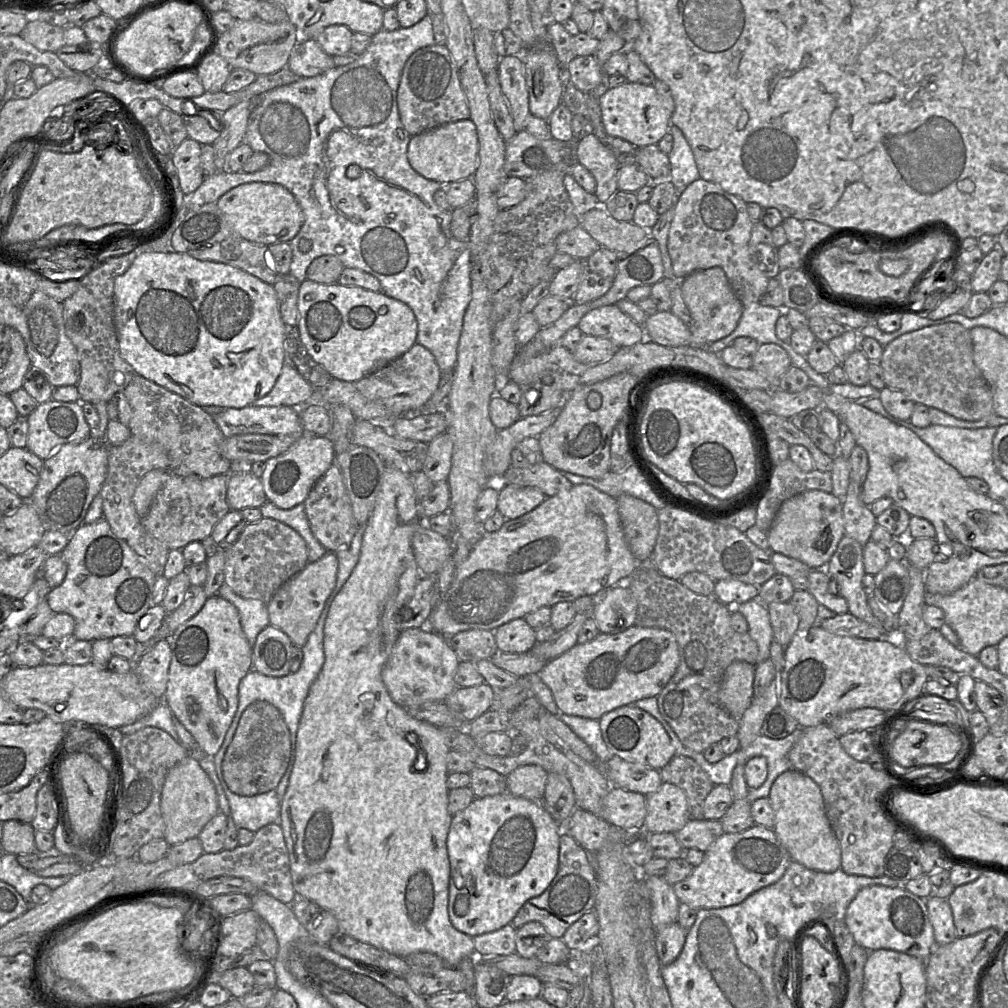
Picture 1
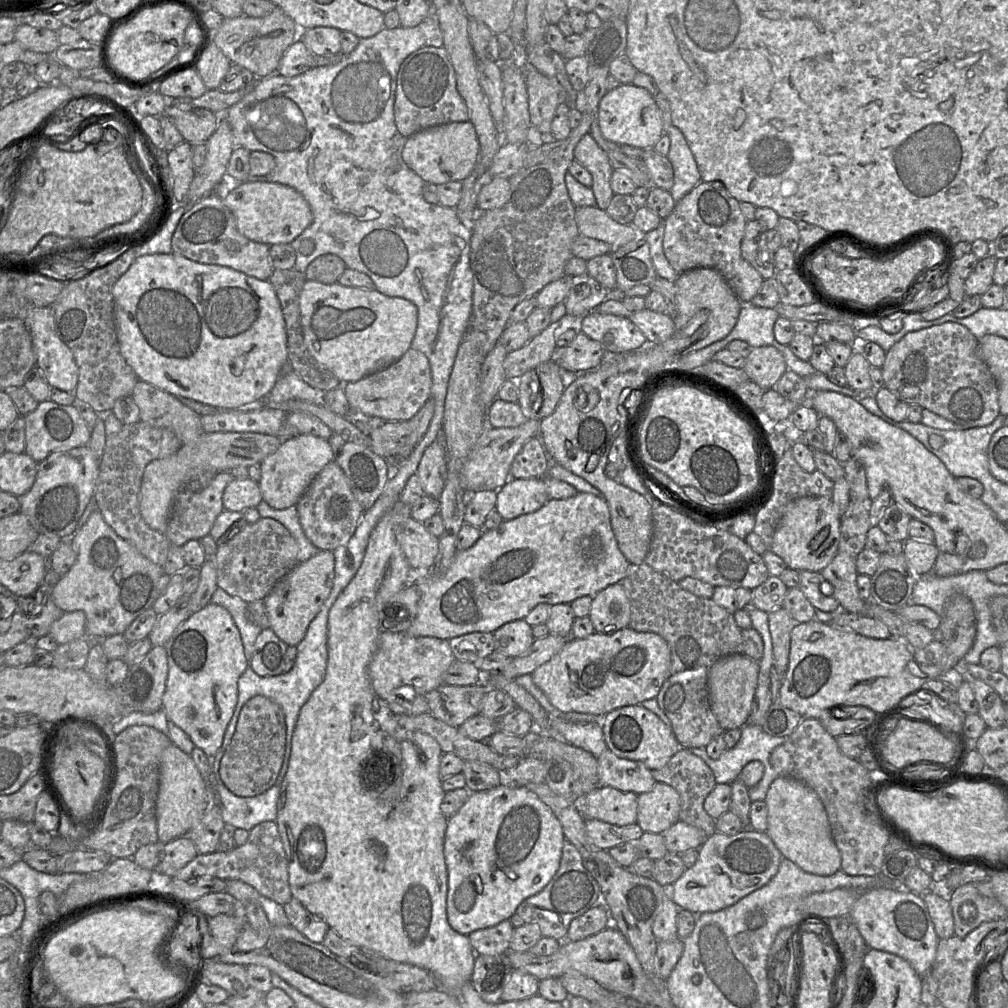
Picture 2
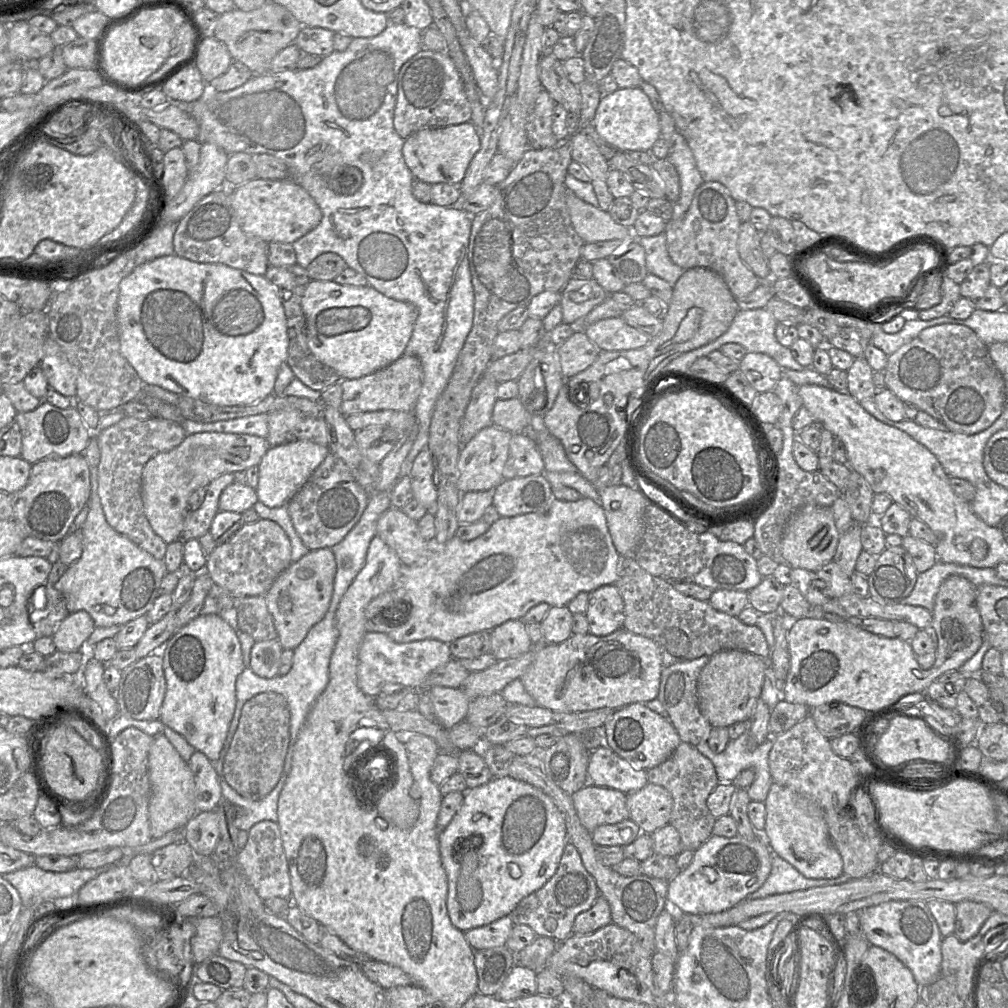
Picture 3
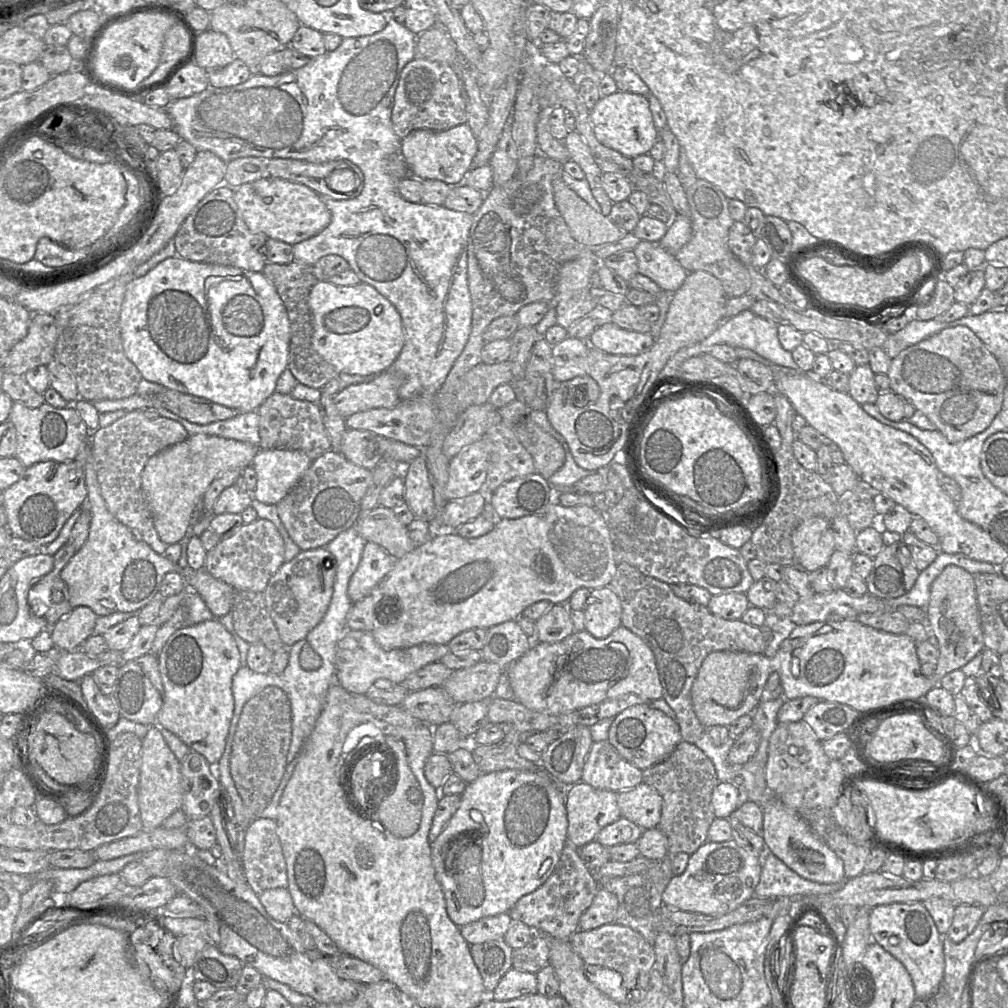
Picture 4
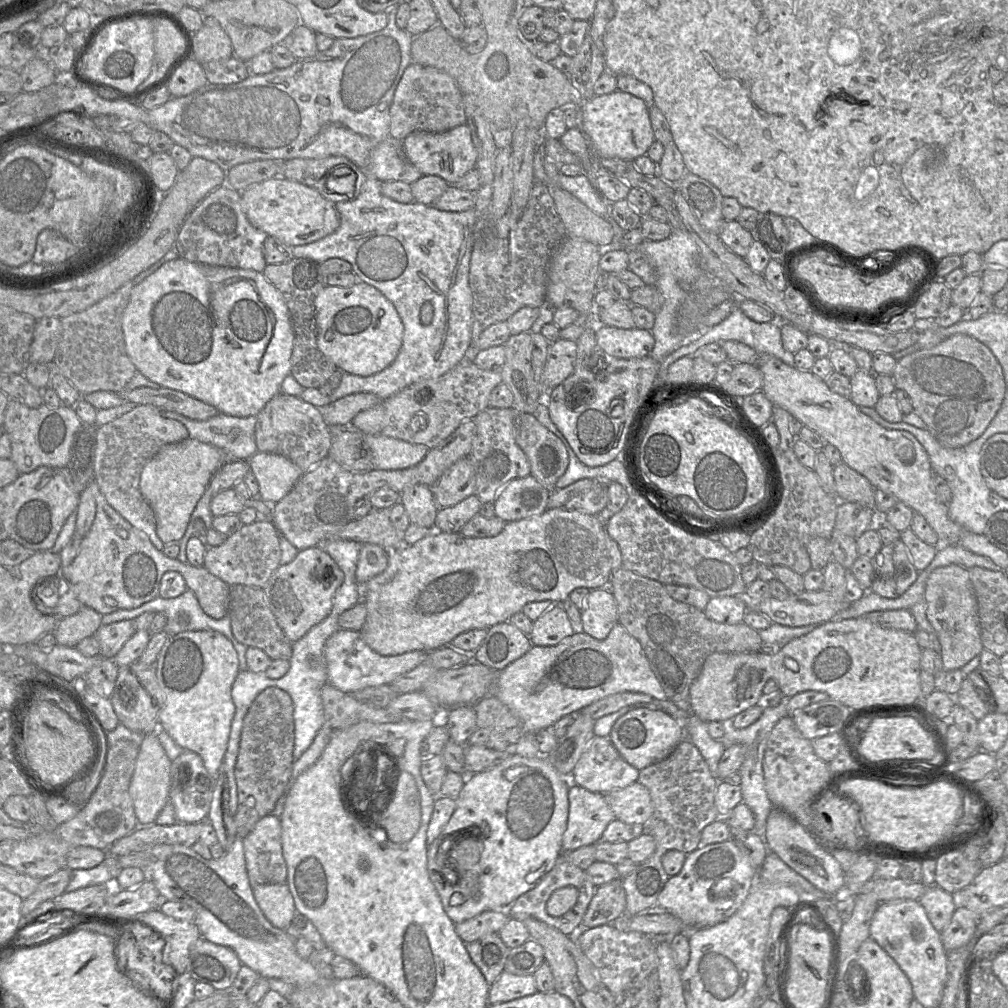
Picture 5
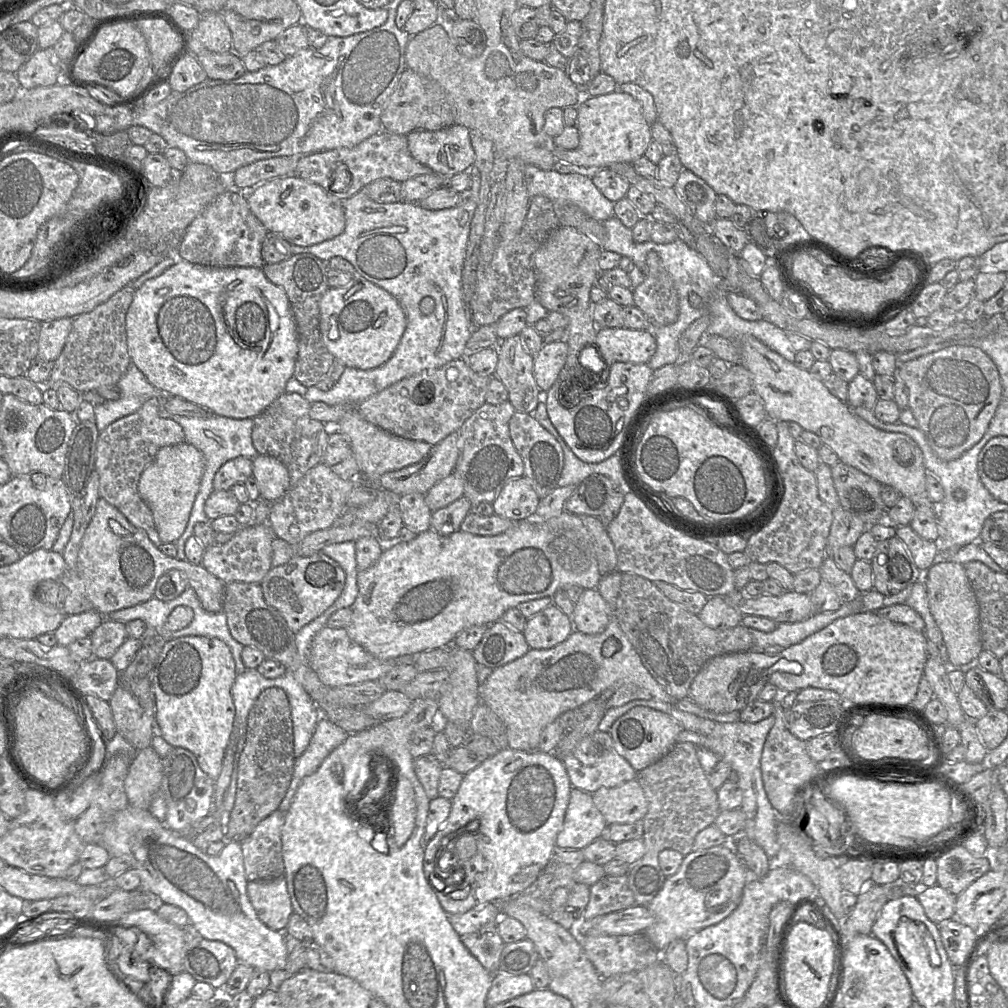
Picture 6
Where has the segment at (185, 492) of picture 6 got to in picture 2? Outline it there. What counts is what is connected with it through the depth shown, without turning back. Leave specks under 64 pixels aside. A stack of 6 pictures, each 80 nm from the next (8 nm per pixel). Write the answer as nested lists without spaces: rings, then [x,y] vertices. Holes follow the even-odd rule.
[[[204,432],[197,440],[181,445],[173,455],[151,461],[145,467],[140,489],[139,505],[144,521],[151,529],[164,534],[175,495],[191,478],[206,471],[219,473],[260,463],[274,453],[281,443],[282,439],[278,436],[260,433]]]

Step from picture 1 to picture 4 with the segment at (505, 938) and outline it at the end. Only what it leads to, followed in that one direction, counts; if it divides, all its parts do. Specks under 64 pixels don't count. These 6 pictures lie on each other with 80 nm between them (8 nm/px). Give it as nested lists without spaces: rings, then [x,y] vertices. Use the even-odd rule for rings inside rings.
[[[502,913],[466,924],[460,927],[460,932],[469,945],[502,940],[511,921],[509,913]]]

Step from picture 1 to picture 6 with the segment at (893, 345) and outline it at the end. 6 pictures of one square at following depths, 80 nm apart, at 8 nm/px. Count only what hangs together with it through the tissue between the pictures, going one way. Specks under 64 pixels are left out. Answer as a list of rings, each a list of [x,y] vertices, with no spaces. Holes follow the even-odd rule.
[[[952,345],[898,363],[899,376],[909,390],[909,409],[935,455],[943,461],[960,458],[988,430],[1002,396],[998,369],[992,359],[974,346]]]

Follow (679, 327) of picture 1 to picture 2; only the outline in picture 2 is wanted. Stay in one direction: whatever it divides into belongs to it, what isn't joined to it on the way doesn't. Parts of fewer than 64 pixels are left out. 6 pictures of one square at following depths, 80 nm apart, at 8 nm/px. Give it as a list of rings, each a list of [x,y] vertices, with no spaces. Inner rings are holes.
[[[647,308],[632,312],[629,319],[644,334],[648,344],[660,344],[675,331],[674,321],[669,315]]]

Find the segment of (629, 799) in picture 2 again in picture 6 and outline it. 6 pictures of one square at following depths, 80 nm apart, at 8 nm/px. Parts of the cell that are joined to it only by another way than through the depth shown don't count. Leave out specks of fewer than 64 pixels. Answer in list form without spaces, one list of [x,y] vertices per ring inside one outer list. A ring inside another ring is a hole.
[[[573,788],[556,846],[583,849],[603,837],[607,827],[604,816],[594,804],[592,794]]]

